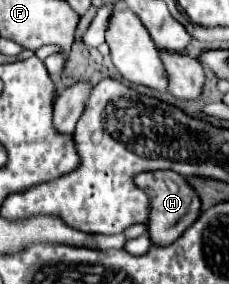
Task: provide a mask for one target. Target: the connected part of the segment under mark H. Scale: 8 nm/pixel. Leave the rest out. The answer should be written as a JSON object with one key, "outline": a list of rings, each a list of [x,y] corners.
{"outline":[[[171,170],[139,172],[139,174],[135,174],[133,182],[141,190],[145,190],[145,194],[151,202],[151,210],[149,210],[149,218],[147,218],[147,234],[151,238],[151,244],[155,244],[155,246],[173,244],[191,226],[191,222],[197,220],[197,216],[201,212],[201,202],[197,198],[195,190],[177,172],[171,172]]]}

